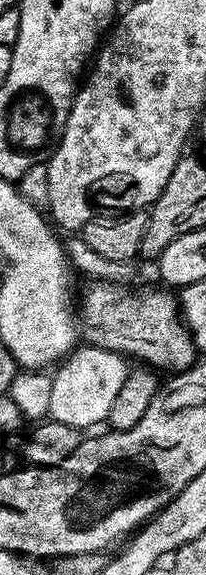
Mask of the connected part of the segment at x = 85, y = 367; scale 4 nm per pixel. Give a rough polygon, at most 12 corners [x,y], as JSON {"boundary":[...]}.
{"boundary":[[76,348],[54,372],[48,418],[103,423],[129,372],[116,351]]}

